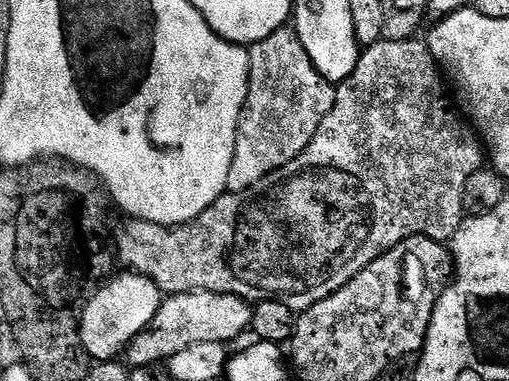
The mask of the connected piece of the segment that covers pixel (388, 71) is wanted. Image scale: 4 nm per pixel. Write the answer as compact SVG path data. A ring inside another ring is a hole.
M412 39L409 41L378 41L366 46L359 54L359 62L353 75L338 82L335 91L333 111L325 115L321 127L317 127L317 135L305 147L297 159L293 159L276 173L270 173L266 179L259 181L252 189L240 193L226 192L218 197L213 204L197 219L187 221L183 225L168 227L140 221L138 219L124 220L123 230L114 234L113 245L117 250L117 257L124 266L130 267L142 277L148 277L157 286L160 293L174 295L176 293L228 293L239 297L242 301L254 303L257 301L276 301L285 303L285 307L302 311L321 303L329 295L341 291L345 283L349 283L369 263L373 263L383 253L387 253L397 243L410 237L428 237L434 241L450 242L466 218L464 211L465 182L474 171L484 168L485 146L478 133L465 120L462 112L457 108L456 102L447 98L448 86L445 84L444 74L439 68L439 62L429 51L426 40Z

